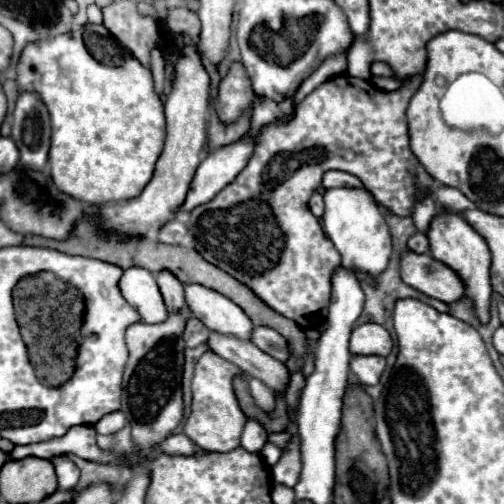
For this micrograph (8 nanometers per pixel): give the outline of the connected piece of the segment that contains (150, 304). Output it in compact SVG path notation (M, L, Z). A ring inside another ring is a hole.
M142 267L126 269L120 279L120 291L128 305L140 313L144 323L162 323L168 317L168 307L150 271Z

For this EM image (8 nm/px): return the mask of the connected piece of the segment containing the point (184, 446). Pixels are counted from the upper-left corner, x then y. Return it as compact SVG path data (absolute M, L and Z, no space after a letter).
M170 435L164 443L158 445L156 453L168 453L168 455L194 455L194 453L200 453L200 449L186 437L186 435Z

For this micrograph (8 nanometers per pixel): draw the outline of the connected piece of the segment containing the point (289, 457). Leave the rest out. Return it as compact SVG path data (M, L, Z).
M288 425L288 431L292 433L292 441L288 449L282 451L280 461L272 467L272 481L294 487L300 477L300 453L296 451L296 425Z

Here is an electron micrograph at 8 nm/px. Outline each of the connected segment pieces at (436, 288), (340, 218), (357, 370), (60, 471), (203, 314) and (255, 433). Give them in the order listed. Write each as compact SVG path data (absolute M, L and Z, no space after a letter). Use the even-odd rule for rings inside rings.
M408 249L400 259L400 275L406 285L444 303L454 303L464 297L462 279L428 253L418 255Z
M326 189L324 203L324 231L340 251L342 267L358 269L368 275L380 275L388 265L392 253L392 239L384 215L372 195L364 189Z
M354 355L350 361L350 369L362 385L376 385L384 367L386 359L380 355Z
M56 457L56 459L52 459L52 463L56 467L58 487L62 491L74 491L74 487L78 485L78 479L80 479L80 469L68 457Z
M186 285L186 303L210 331L250 341L254 325L250 317L228 297L200 285Z
M248 419L244 425L244 431L242 431L240 445L250 453L260 453L262 447L266 445L266 441L268 441L268 433L262 427L262 423L256 419Z

